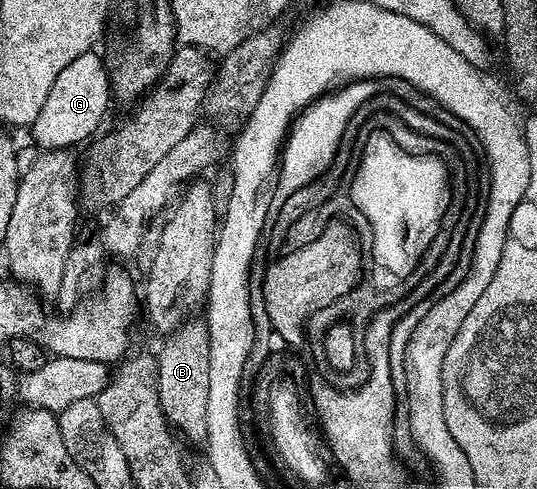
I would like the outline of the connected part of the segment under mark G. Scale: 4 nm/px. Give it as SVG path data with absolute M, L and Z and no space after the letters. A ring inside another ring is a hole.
M95 51L78 56L56 78L44 106L30 127L31 141L42 150L69 149L92 135L112 100L109 69Z

